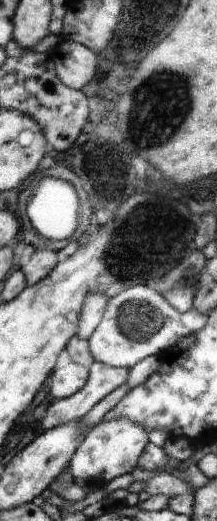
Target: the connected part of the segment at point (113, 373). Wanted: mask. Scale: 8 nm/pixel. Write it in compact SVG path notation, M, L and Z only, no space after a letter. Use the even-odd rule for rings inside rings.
M92 362L88 384L84 386L84 390L76 392L72 398L58 400L54 406L50 406L48 416L42 420L44 432L52 432L58 426L78 422L96 402L100 402L104 396L108 396L116 388L124 386L128 380L128 374L130 374L128 368L112 368L100 362Z

